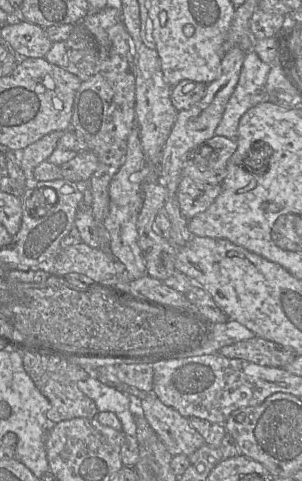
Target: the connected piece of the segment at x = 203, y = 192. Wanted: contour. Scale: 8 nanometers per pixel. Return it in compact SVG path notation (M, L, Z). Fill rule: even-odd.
M182 176L176 190L176 198L183 217L190 220L205 211L217 198L221 185L195 181Z

